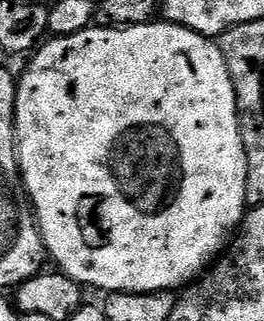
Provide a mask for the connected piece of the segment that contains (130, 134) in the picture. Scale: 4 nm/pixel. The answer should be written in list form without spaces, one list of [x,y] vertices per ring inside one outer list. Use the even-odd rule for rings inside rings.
[[[149,23],[127,27],[89,27],[82,30],[81,33],[56,35],[51,39],[45,40],[31,54],[30,60],[32,62],[29,63],[28,70],[24,74],[19,74],[16,87],[16,158],[20,164],[21,182],[28,193],[32,208],[36,211],[36,222],[40,225],[40,234],[44,240],[47,256],[51,260],[53,257],[60,264],[57,265],[59,272],[77,281],[81,287],[88,288],[89,285],[92,289],[104,289],[103,292],[105,294],[162,293],[176,291],[181,287],[191,285],[221,256],[226,242],[237,232],[238,226],[243,222],[246,216],[246,206],[248,205],[248,160],[246,159],[244,140],[240,130],[240,116],[236,110],[236,92],[234,91],[234,83],[230,79],[230,71],[226,67],[226,59],[222,55],[219,44],[213,38],[203,37],[201,33],[195,33],[181,25],[169,25],[167,23]]]

